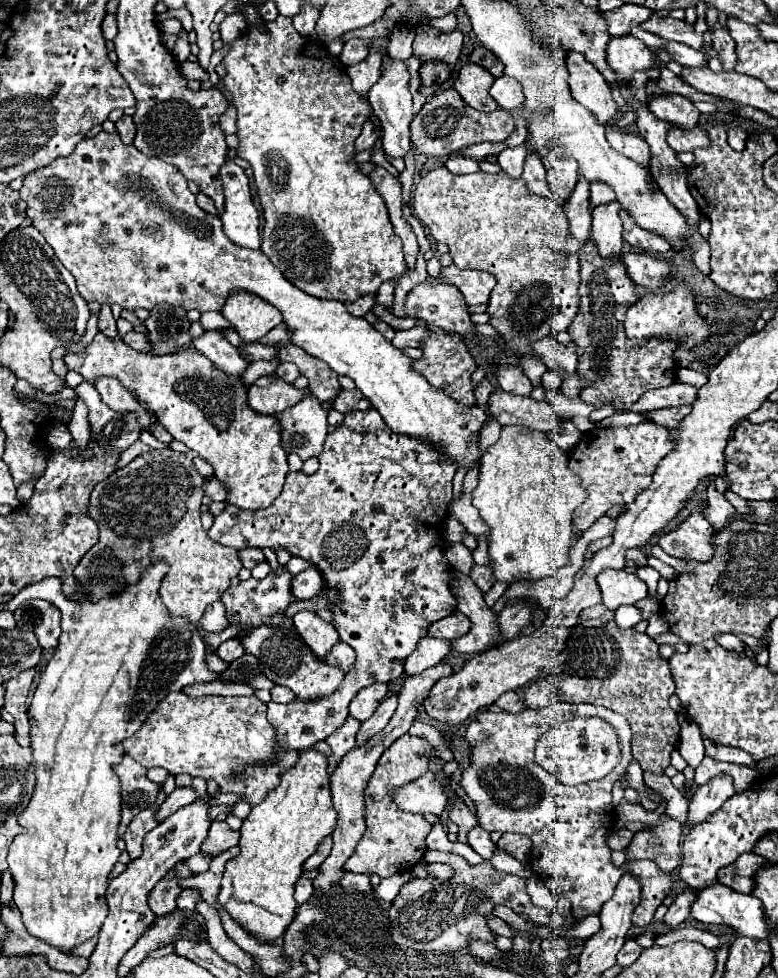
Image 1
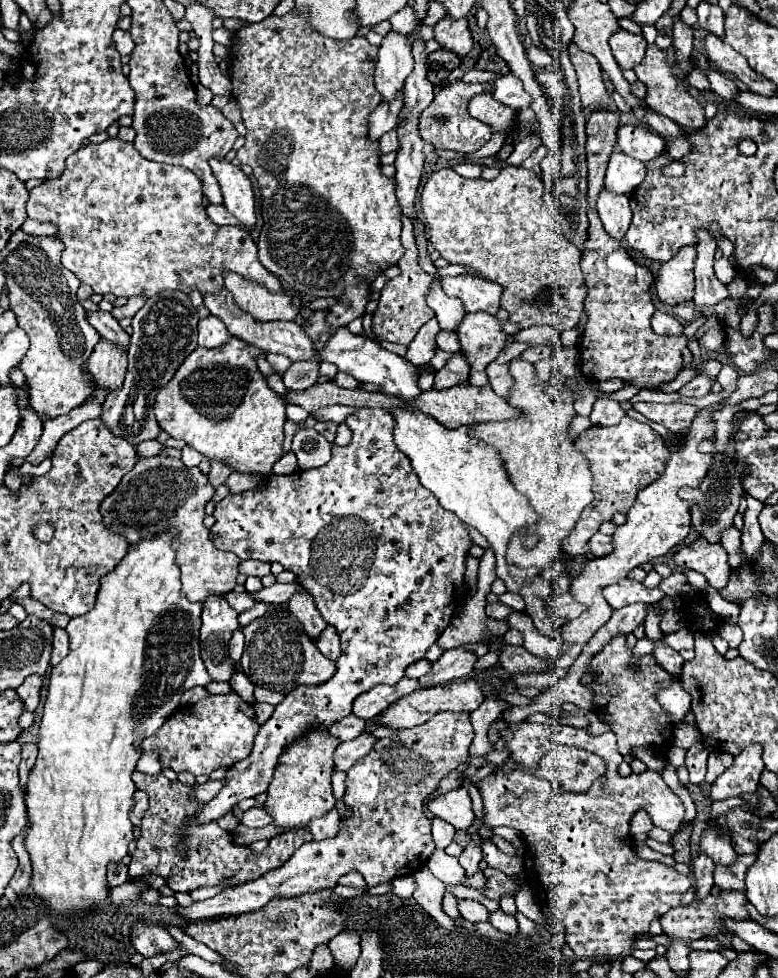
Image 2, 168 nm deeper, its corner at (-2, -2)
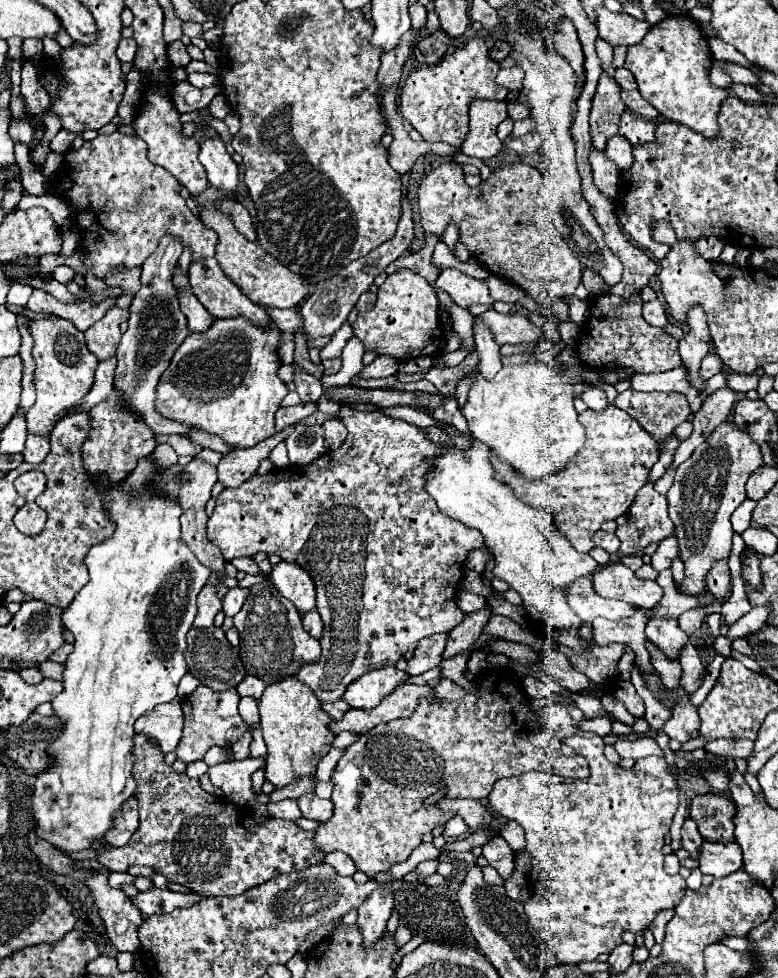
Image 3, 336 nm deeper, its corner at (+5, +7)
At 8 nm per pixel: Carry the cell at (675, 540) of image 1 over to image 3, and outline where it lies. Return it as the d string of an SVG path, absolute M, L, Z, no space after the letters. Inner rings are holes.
M714 560L712 568L706 574L706 586L710 588L714 598L728 600L732 584L730 584L730 570L728 570L726 560Z

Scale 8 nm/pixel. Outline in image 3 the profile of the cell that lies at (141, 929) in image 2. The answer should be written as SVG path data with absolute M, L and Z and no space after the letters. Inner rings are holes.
M96 870L96 876L86 880L90 886L96 906L100 908L108 938L120 952L138 950L138 926L144 922L144 914L130 902L130 898L118 890L110 888L108 876Z

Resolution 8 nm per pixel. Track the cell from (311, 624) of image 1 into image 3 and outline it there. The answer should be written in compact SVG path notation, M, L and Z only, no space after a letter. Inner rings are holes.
M278 562L270 572L270 582L276 586L276 590L284 598L294 602L294 606L300 614L306 614L316 608L314 582L306 570L294 566L294 564Z

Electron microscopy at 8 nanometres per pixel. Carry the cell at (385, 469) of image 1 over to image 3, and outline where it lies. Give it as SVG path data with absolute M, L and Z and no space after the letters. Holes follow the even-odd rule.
M342 406L338 416L348 426L348 436L338 450L330 450L306 466L300 466L300 468L286 466L280 470L272 470L264 476L252 476L250 480L246 480L238 488L224 488L218 494L214 514L210 516L208 528L206 528L208 540L222 550L222 556L228 562L238 556L254 556L258 552L266 552L266 554L278 554L284 562L302 566L312 576L312 580L316 584L316 610L324 622L324 636L320 640L322 656L316 664L302 666L300 672L296 674L296 680L306 684L318 696L318 700L322 704L340 700L342 694L346 692L348 684L358 680L362 674L366 674L370 670L384 668L384 666L394 666L406 652L414 650L422 638L438 634L438 632L450 632L454 626L458 626L462 622L464 614L458 610L456 600L452 600L452 598L456 596L456 590L458 590L458 582L462 576L460 570L466 560L466 554L484 544L482 534L478 530L466 528L464 524L450 520L446 514L440 514L438 508L434 508L434 500L430 500L430 496L426 496L426 492L422 492L422 472L426 472L426 464L422 464L422 456L434 456L434 444L426 444L426 436L422 436L422 432L418 432L418 428L410 426L404 420L396 420L392 416L386 416L380 410L356 410L350 406Z

